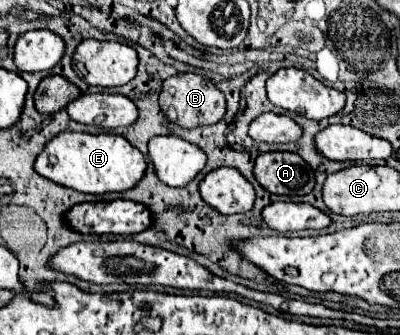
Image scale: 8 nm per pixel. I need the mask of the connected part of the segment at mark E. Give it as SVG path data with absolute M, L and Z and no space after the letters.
M77 131L57 133L45 143L43 151L35 157L33 163L33 169L41 177L81 193L109 193L131 189L141 179L141 173L145 173L145 167L145 157L125 137L113 133L91 135Z

